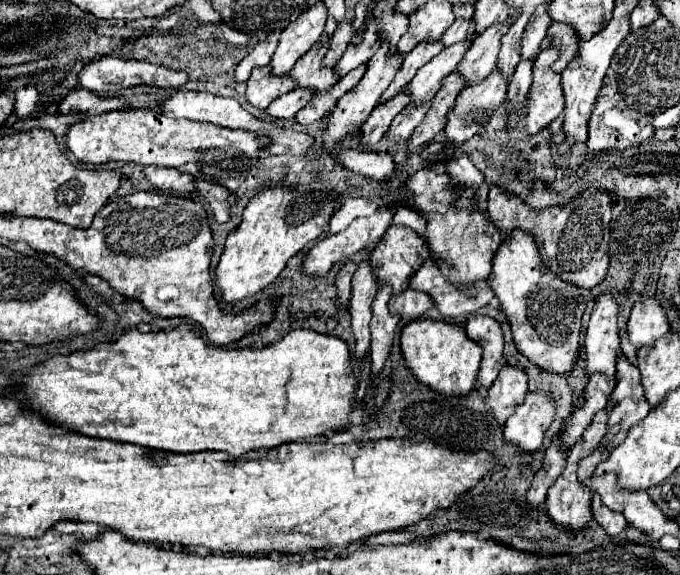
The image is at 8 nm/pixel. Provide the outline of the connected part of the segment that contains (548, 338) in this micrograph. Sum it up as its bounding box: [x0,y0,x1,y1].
[488,230,586,374]

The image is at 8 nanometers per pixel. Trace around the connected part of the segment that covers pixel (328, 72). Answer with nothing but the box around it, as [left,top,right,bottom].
[290,38,340,92]

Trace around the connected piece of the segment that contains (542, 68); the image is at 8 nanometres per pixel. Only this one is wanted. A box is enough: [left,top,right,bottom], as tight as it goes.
[526,46,564,134]

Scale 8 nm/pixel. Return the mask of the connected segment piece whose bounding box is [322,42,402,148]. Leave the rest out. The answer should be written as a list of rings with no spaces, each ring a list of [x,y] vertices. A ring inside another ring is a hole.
[[[382,42],[382,46],[378,48],[378,52],[370,58],[370,62],[368,62],[368,72],[364,74],[362,82],[360,82],[358,86],[354,86],[348,94],[344,94],[344,96],[338,100],[336,108],[332,110],[330,126],[326,128],[326,132],[324,132],[324,136],[322,136],[324,148],[334,148],[334,144],[340,142],[340,140],[348,134],[348,130],[350,130],[352,126],[362,126],[362,124],[366,122],[366,118],[370,116],[370,112],[376,108],[376,104],[378,104],[382,92],[384,92],[384,90],[390,86],[390,82],[394,80],[394,76],[396,76],[396,72],[400,70],[400,66],[402,66],[402,54],[396,52],[396,54],[392,54],[392,58],[388,58],[388,42]]]

